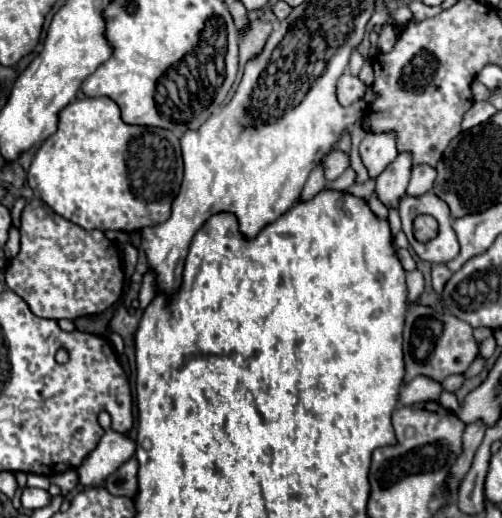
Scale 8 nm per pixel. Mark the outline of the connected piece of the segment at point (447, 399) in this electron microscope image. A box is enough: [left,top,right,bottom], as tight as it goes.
[439,391,461,413]

